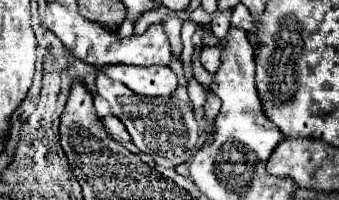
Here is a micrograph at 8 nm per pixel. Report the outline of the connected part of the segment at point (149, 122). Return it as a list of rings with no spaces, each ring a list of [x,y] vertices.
[[[97,75],[97,91],[103,99],[109,101],[111,113],[119,117],[129,135],[133,137],[133,143],[147,155],[155,159],[161,167],[177,167],[191,159],[191,155],[197,151],[197,121],[193,117],[193,107],[189,103],[179,101],[173,97],[143,97],[133,93],[129,87],[125,87],[119,81],[107,79],[107,75]]]

